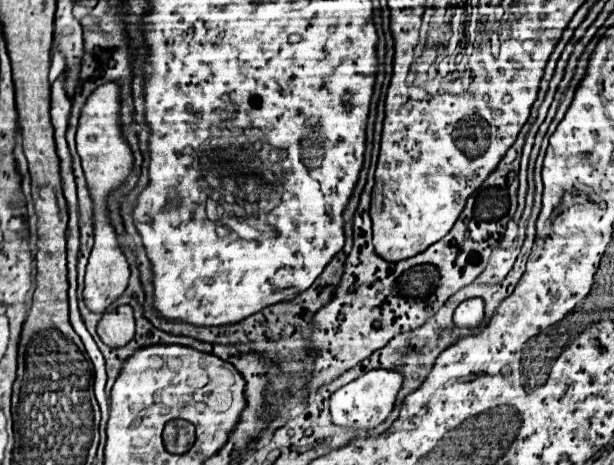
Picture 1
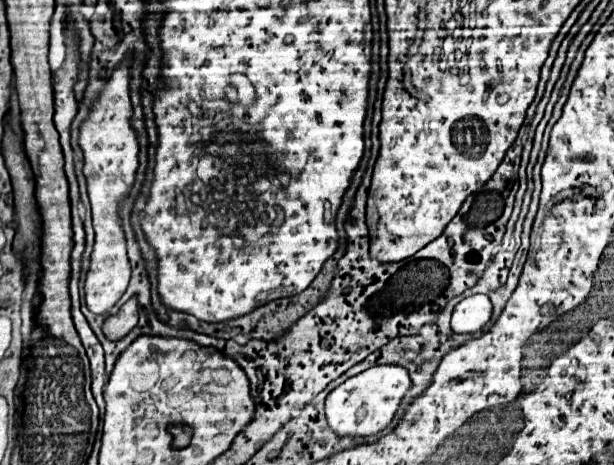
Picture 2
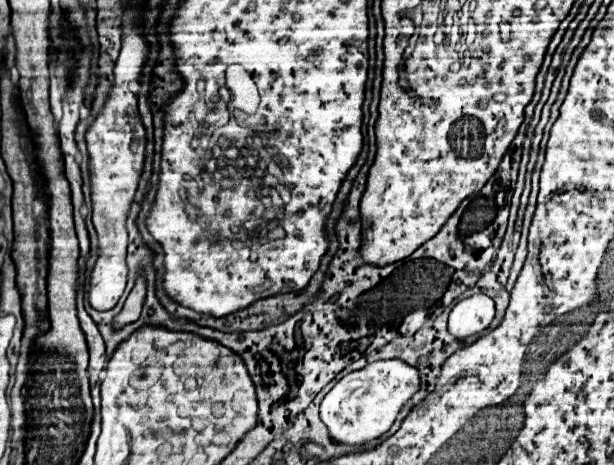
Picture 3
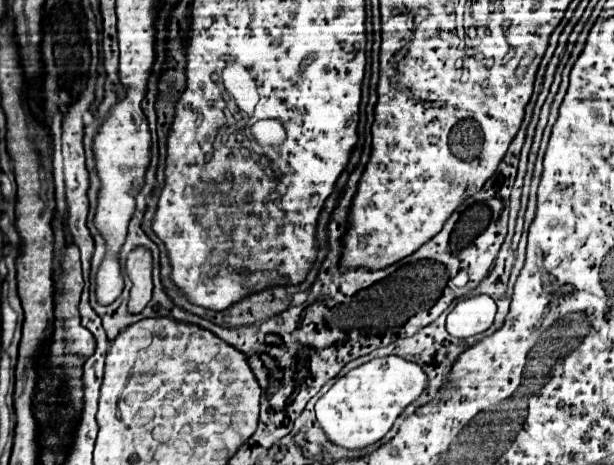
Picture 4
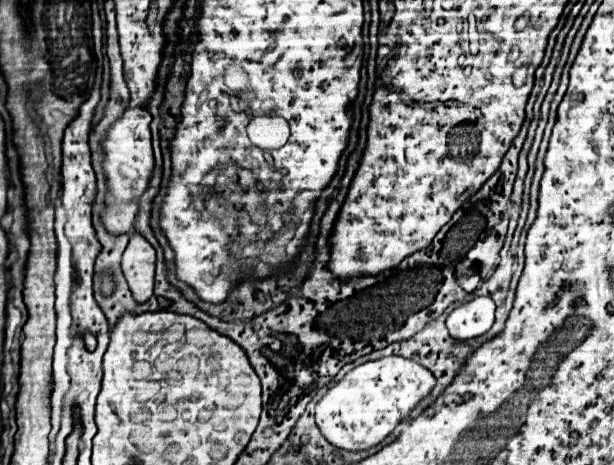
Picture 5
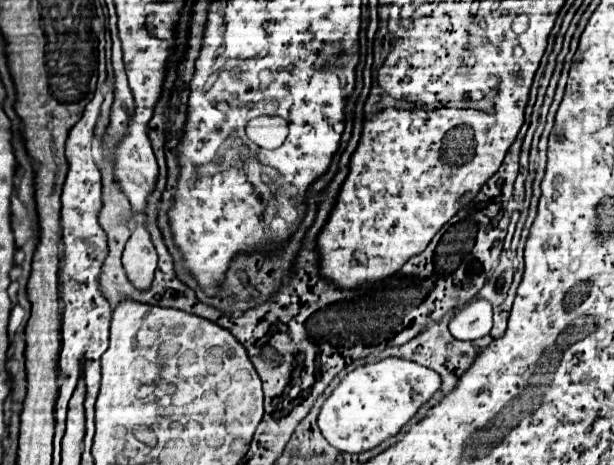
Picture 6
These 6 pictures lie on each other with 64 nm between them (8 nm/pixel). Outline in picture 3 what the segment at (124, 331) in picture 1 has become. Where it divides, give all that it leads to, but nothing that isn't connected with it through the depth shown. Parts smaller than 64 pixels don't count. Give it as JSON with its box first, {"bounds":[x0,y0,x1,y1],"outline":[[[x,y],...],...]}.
{"bounds":[112,276,146,330],"outline":[[[140,276],[138,282],[136,282],[136,286],[134,286],[134,290],[132,290],[130,296],[126,298],[122,312],[112,320],[112,328],[114,328],[114,330],[120,330],[120,328],[124,328],[126,324],[132,324],[132,322],[138,320],[140,310],[142,310],[142,304],[144,304],[144,296],[146,296],[146,282],[144,282],[144,278]]]}

